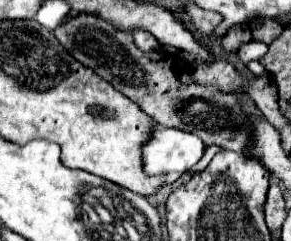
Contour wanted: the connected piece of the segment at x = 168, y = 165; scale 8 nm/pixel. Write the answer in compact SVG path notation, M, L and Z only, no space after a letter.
M156 126L152 140L144 146L146 174L168 174L190 170L204 154L204 142L190 132Z

